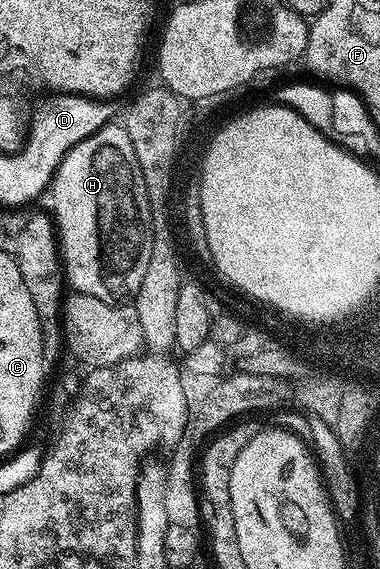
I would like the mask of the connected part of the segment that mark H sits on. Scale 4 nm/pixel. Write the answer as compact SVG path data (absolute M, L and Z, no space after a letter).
M107 125L99 128L86 139L80 140L78 144L70 149L60 161L54 171L53 179L49 183L48 196L50 203L54 206L52 218L56 224L56 234L60 244L60 258L64 268L64 279L71 288L80 293L88 293L88 297L100 297L100 301L109 303L121 300L121 295L136 293L140 289L140 281L144 281L144 273L148 273L148 261L153 257L153 225L150 223L149 195L146 192L145 177L142 175L141 167L137 163L137 153L133 148L132 141L122 125Z

